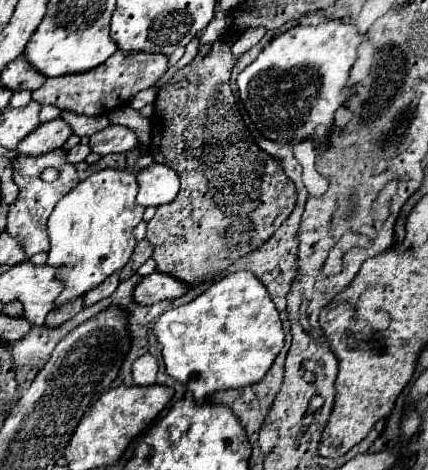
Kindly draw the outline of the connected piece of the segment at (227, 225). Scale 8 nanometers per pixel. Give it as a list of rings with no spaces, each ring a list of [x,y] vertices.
[[[223,35],[211,45],[207,55],[197,55],[189,65],[179,69],[169,83],[159,89],[155,111],[151,115],[153,137],[147,151],[155,161],[161,161],[177,171],[181,191],[169,205],[157,207],[155,217],[147,225],[147,241],[155,245],[153,259],[157,261],[157,271],[171,275],[185,285],[213,281],[245,253],[261,247],[295,207],[297,193],[293,183],[285,177],[285,173],[281,173],[281,165],[277,161],[257,149],[257,143],[239,115],[239,107],[229,85],[231,69],[235,65],[231,45],[235,41],[237,37]]]

